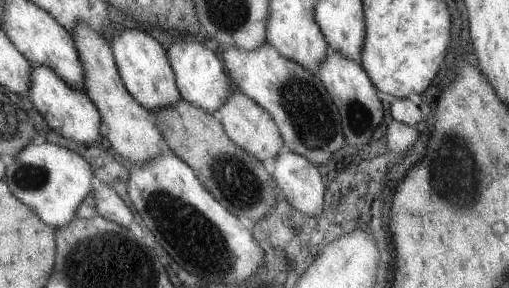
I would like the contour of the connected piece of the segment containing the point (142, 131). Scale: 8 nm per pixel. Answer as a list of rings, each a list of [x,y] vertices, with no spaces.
[[[77,24],[71,32],[72,40],[75,42],[79,59],[84,67],[84,93],[96,105],[104,122],[104,135],[110,143],[110,147],[121,155],[128,163],[141,166],[156,158],[162,151],[163,139],[161,131],[157,129],[155,113],[133,99],[132,95],[125,89],[117,69],[112,49],[105,43],[96,30],[85,24]]]

